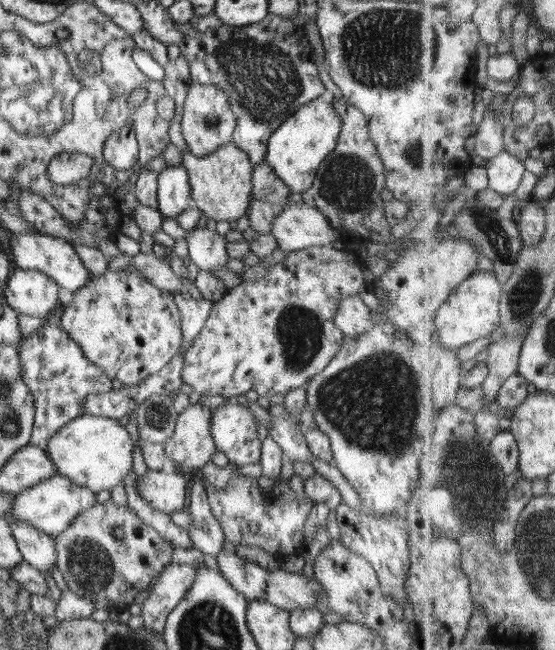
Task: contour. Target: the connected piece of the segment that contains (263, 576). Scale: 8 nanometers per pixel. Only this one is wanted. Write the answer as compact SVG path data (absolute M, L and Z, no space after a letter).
M220 551L216 554L218 566L224 578L238 591L244 593L248 600L265 596L267 590L268 570L260 568L238 557L236 553Z

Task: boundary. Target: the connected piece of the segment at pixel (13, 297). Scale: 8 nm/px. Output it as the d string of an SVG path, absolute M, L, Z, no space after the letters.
M16 268L6 281L5 299L19 314L43 319L56 306L61 287L47 274Z

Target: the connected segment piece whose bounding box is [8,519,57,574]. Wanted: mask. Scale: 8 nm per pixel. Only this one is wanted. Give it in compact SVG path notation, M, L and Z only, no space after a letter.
M10 519L12 536L16 539L23 560L40 572L57 566L55 539L26 521Z

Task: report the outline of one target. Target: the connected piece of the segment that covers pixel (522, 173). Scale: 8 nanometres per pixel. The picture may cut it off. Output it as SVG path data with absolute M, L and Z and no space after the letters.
M508 150L489 160L487 167L490 171L491 187L502 192L503 196L516 193L528 172L526 162Z

